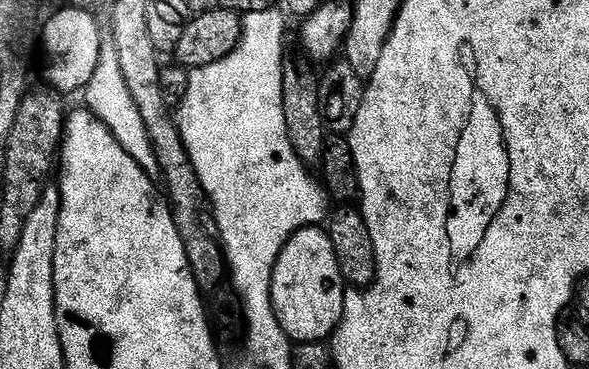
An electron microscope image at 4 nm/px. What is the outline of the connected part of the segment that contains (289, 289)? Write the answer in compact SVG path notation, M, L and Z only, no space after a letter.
M322 227L296 230L276 259L270 292L276 319L291 342L333 338L344 315L347 288L329 232Z

